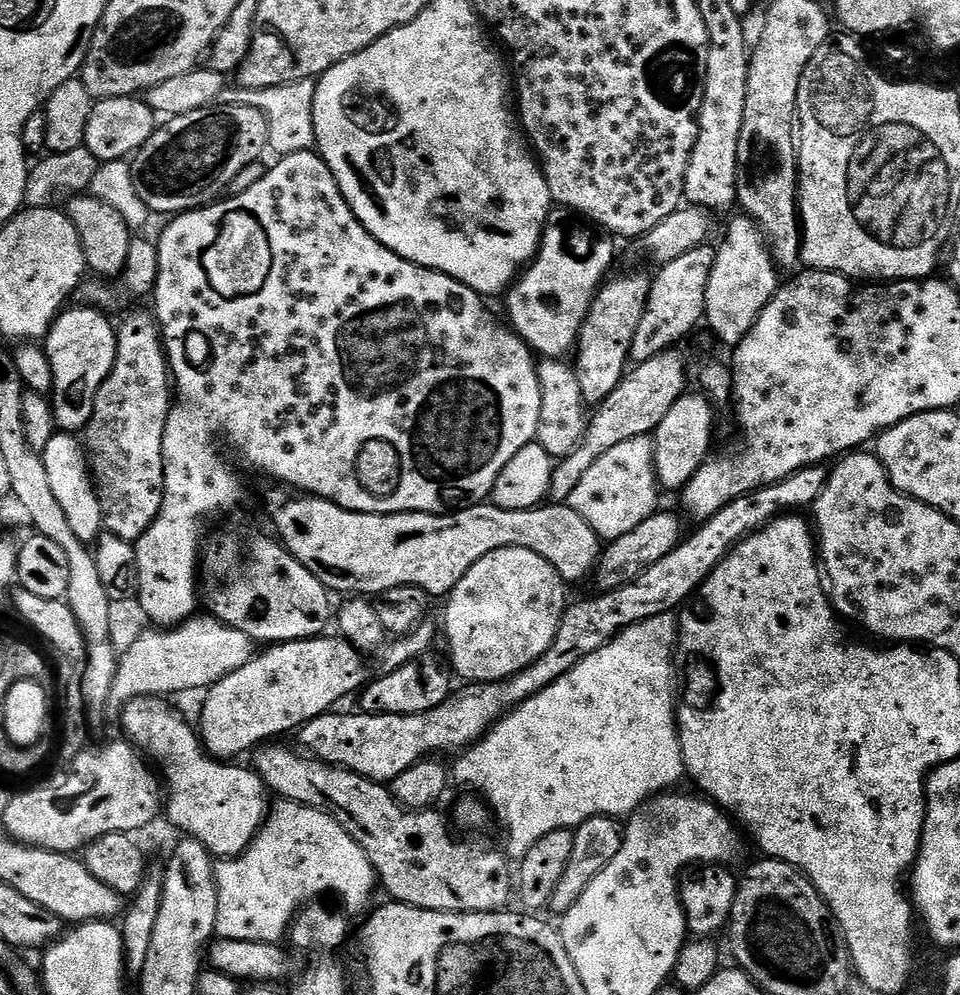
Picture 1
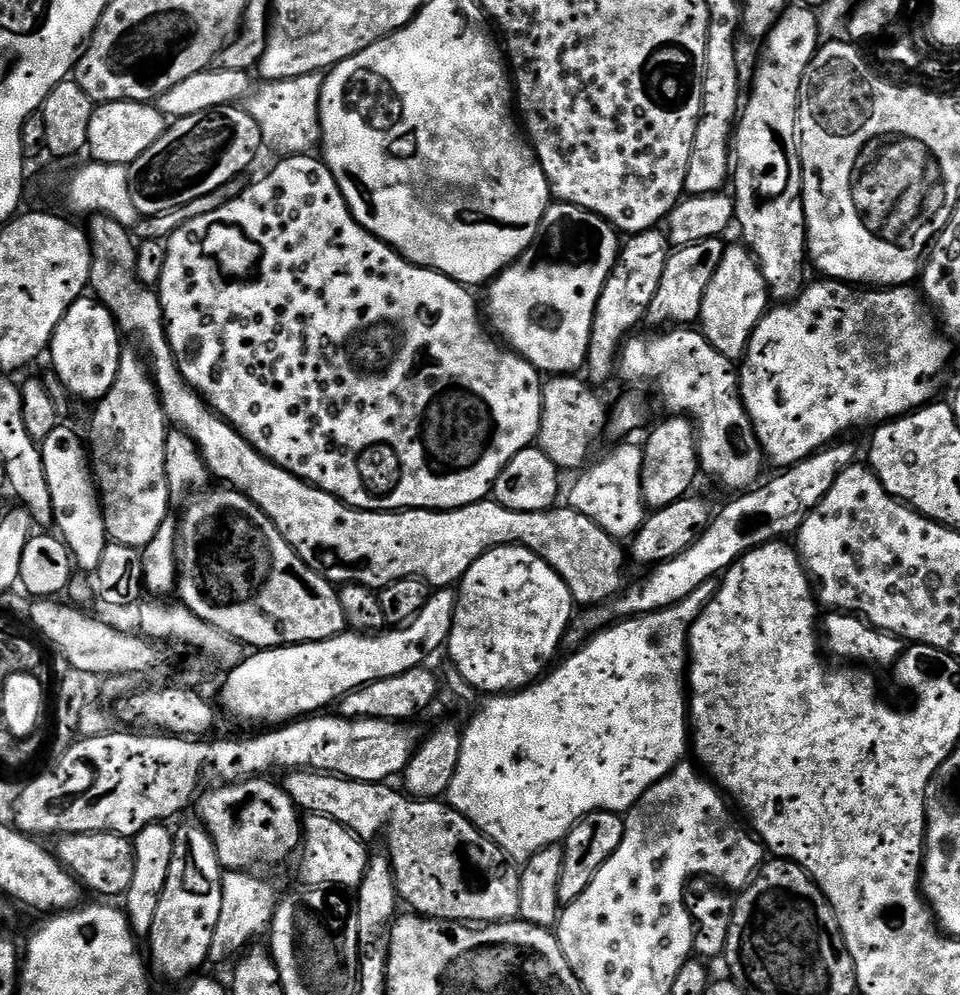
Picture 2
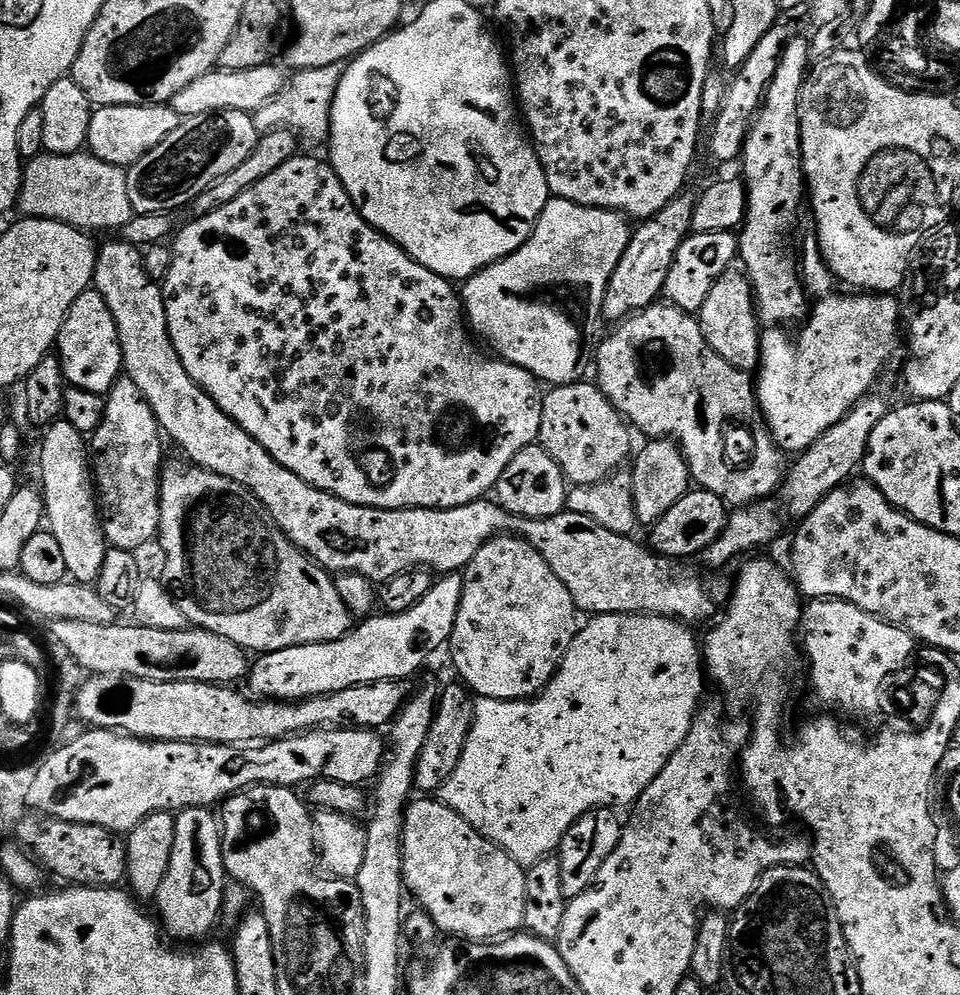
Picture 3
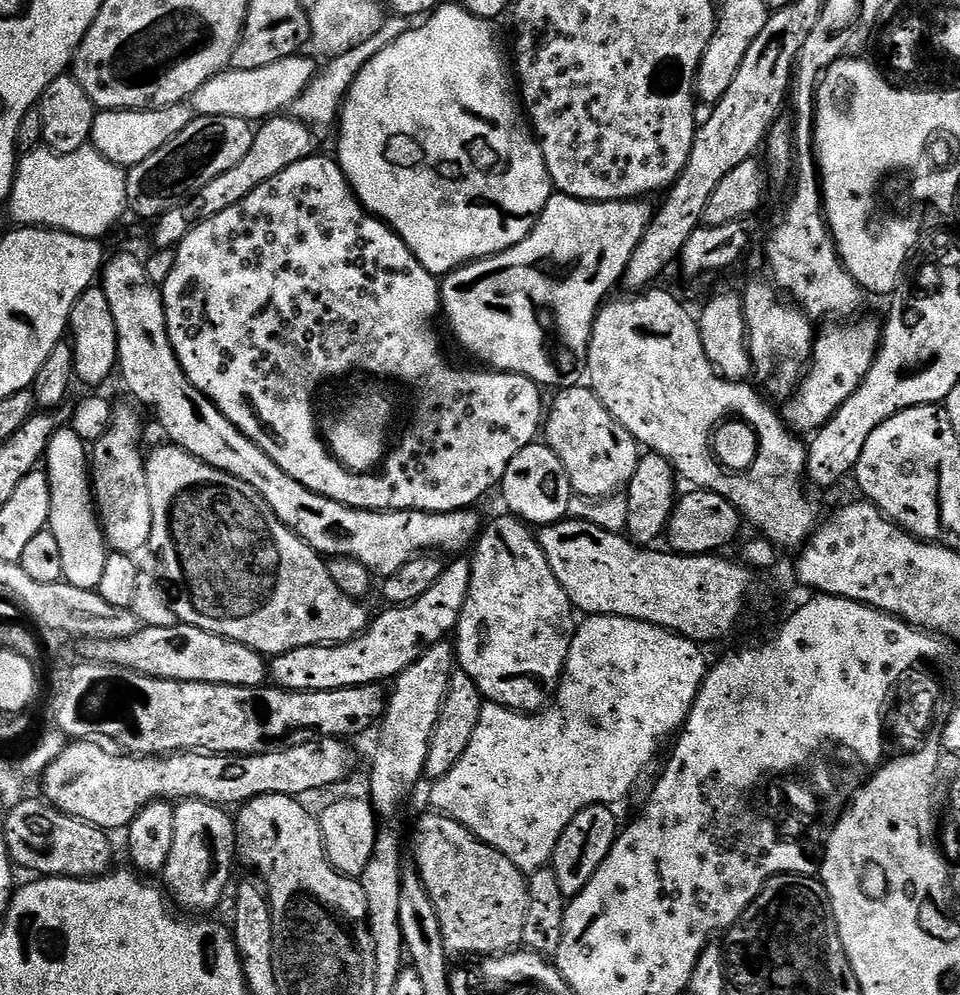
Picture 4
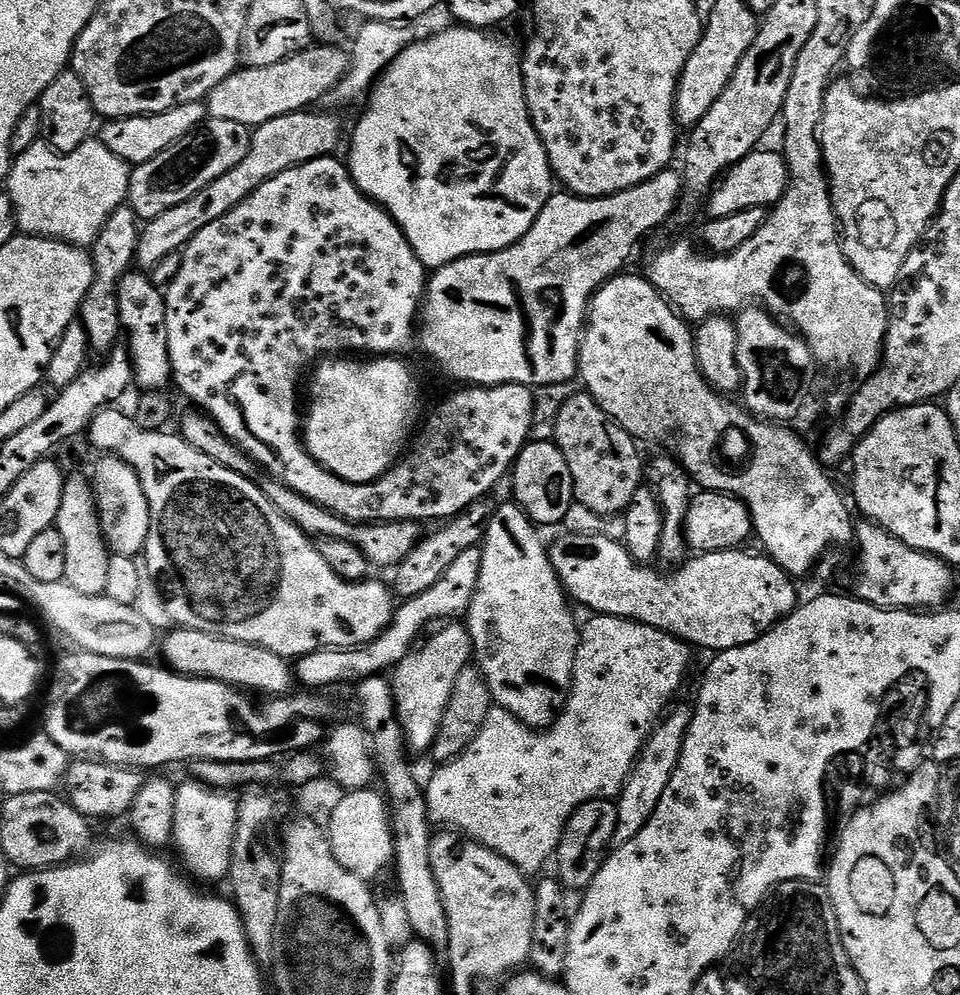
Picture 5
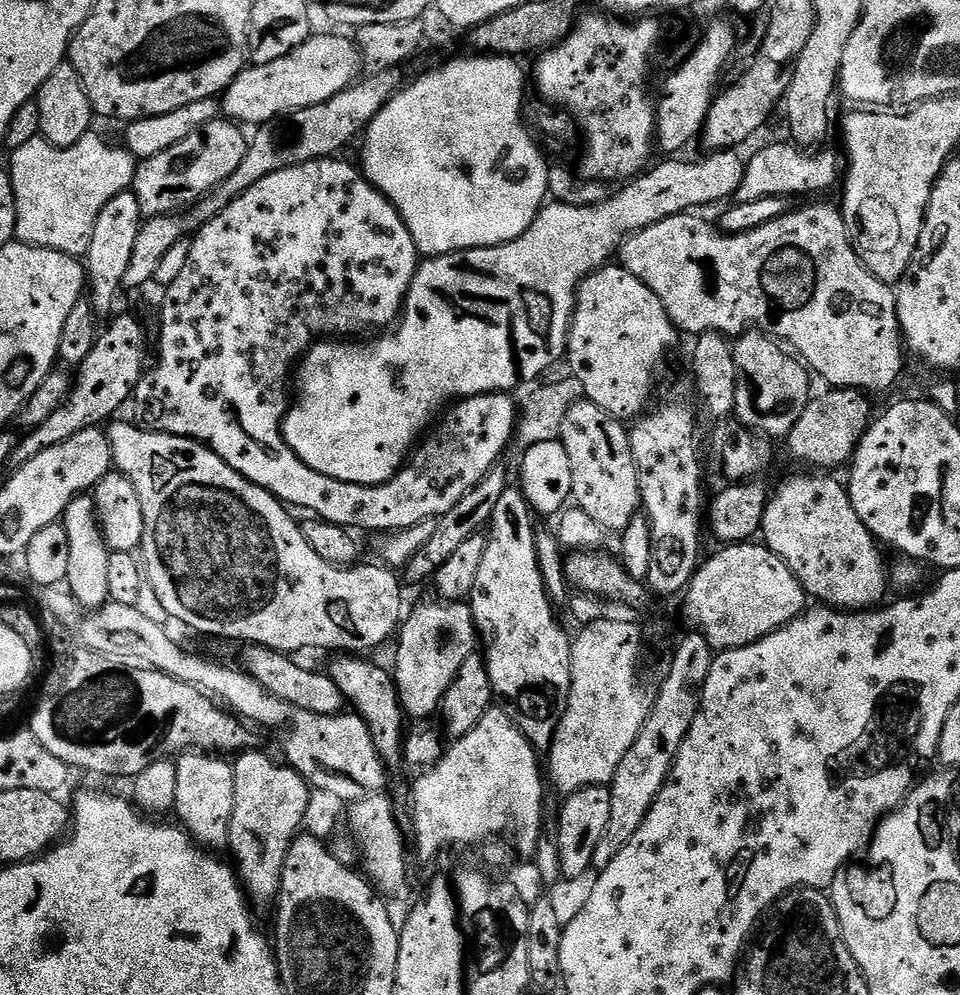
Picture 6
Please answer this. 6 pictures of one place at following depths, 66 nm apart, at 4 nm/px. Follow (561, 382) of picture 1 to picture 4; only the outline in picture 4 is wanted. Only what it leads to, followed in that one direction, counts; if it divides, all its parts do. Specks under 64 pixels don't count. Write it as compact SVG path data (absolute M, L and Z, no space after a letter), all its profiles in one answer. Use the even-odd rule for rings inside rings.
M561 388L551 397L542 436L548 448L558 454L570 478L573 493L585 500L602 500L623 493L634 477L642 457L636 439L602 406L591 388Z

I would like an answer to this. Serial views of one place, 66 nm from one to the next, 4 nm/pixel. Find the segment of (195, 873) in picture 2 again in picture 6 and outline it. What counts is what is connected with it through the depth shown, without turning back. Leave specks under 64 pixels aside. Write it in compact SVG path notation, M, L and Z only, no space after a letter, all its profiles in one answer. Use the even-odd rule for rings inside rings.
M189 750L175 761L178 770L178 794L174 816L185 832L197 844L208 850L228 848L230 818L234 814L234 774L235 767L227 759L216 754L205 754L199 750Z

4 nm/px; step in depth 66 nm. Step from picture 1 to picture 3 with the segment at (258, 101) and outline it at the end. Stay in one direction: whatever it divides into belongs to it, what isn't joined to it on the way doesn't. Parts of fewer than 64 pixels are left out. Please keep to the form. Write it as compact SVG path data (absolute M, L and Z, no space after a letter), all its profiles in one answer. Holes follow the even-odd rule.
M331 64L321 68L301 68L296 76L287 81L283 90L266 106L254 113L257 132L263 134L285 128L296 135L299 147L304 150L316 150L329 143L330 122L332 121L332 103L338 82L344 73L344 64Z

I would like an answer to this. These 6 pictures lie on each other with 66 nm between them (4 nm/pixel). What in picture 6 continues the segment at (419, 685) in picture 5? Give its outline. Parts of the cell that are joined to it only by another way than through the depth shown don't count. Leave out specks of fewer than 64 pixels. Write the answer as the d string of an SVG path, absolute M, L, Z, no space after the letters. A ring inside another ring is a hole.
M433 598L429 604L420 604L412 613L409 611L403 617L395 644L396 668L394 667L394 675L396 689L400 695L400 704L404 707L404 715L409 721L431 721L428 719L439 713L446 690L450 690L450 682L454 682L454 678L458 678L458 670L462 670L466 658L470 658L477 651L478 633L476 624L472 620L472 609L464 602L441 602L439 599Z

